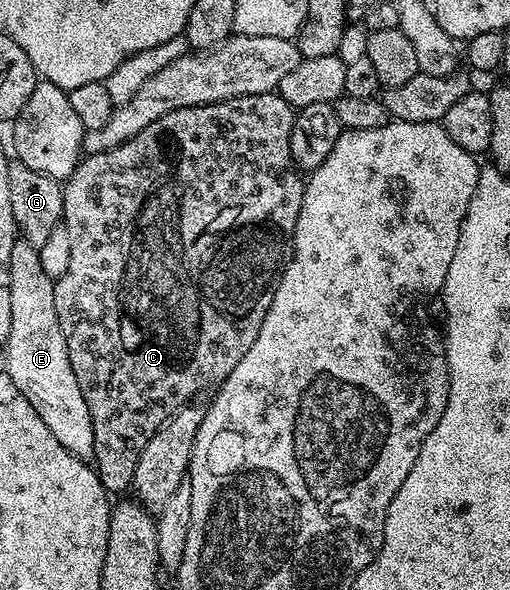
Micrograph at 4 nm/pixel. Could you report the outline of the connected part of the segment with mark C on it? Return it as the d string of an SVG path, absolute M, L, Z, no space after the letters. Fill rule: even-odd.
M233 103L192 105L171 111L155 119L155 123L143 127L143 131L139 131L139 135L127 143L108 149L105 153L88 154L78 160L76 169L63 185L63 224L71 239L71 263L67 263L65 274L53 283L55 315L67 343L71 371L75 371L75 379L83 391L83 399L91 415L92 460L97 461L95 469L101 478L101 485L110 494L121 493L132 486L133 472L137 470L143 447L147 447L149 440L164 427L165 422L197 399L204 389L212 390L220 386L227 375L235 371L239 359L251 351L251 343L255 343L256 334L245 335L239 329L250 325L250 312L256 305L264 306L268 302L271 287L276 286L291 257L293 229L303 207L306 182L294 168L293 157L289 154L290 126L269 125L265 117L257 121L255 114L245 109L236 109L235 106ZM248 133L257 133L257 157L249 157L249 141L245 138Z

